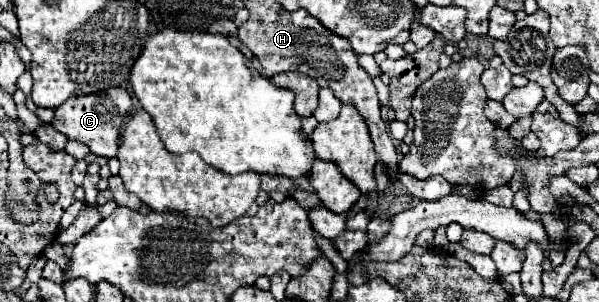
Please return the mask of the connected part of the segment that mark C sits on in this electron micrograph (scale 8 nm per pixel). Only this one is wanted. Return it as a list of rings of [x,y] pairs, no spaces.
[[[110,88],[110,90],[90,94],[90,96],[76,96],[74,100],[66,100],[66,104],[56,108],[52,126],[58,132],[66,134],[70,140],[84,142],[96,156],[112,158],[118,152],[120,128],[122,128],[124,118],[128,116],[130,108],[132,108],[132,98],[130,98],[128,90]]]

